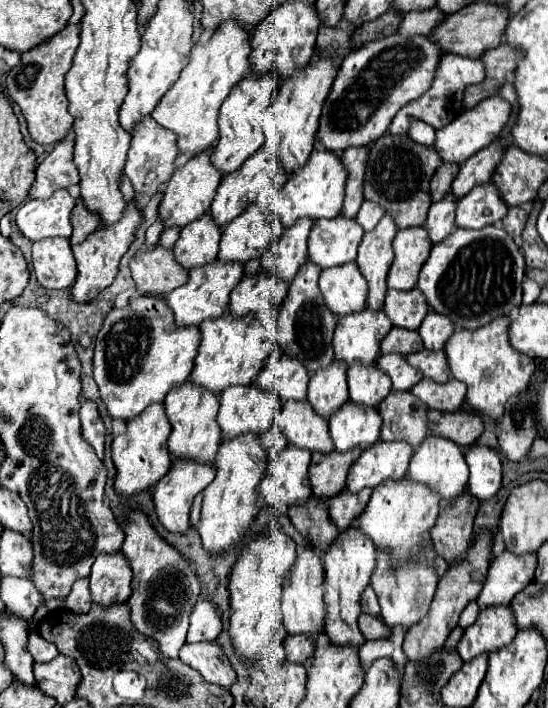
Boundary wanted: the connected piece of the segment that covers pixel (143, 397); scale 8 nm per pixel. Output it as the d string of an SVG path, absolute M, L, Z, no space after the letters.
M135 294L127 306L113 308L95 338L93 356L93 378L107 412L113 418L129 420L151 402L163 402L175 384L189 378L199 340L199 328L177 328L173 324L173 312L169 312L163 296Z

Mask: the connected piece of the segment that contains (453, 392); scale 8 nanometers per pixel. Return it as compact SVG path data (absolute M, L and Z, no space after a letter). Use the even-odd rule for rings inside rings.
M449 378L445 384L437 384L435 380L421 380L417 382L411 392L421 398L429 408L437 408L437 410L447 410L447 412L455 412L457 408L463 406L465 402L465 384L461 384L459 380Z

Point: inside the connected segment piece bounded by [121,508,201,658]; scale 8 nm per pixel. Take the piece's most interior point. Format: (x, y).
(165, 586)

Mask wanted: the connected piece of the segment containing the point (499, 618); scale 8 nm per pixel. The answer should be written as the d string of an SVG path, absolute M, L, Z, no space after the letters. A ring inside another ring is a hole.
M485 608L477 620L465 628L457 652L463 660L471 660L481 652L491 652L513 642L517 624L513 624L513 612L509 608Z

